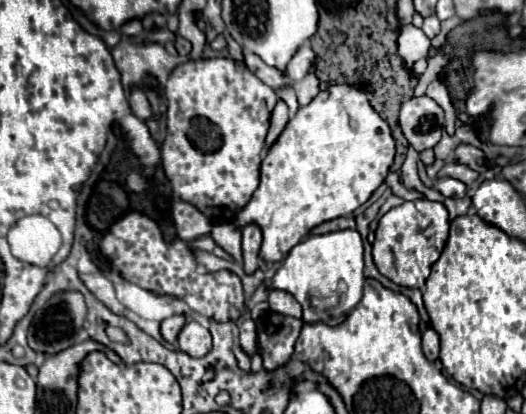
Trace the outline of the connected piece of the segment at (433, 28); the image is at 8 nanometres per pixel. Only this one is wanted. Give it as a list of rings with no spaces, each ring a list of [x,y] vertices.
[[[428,16],[428,18],[424,18],[422,32],[424,32],[428,38],[434,38],[434,36],[440,32],[440,20],[438,20],[436,16]]]

